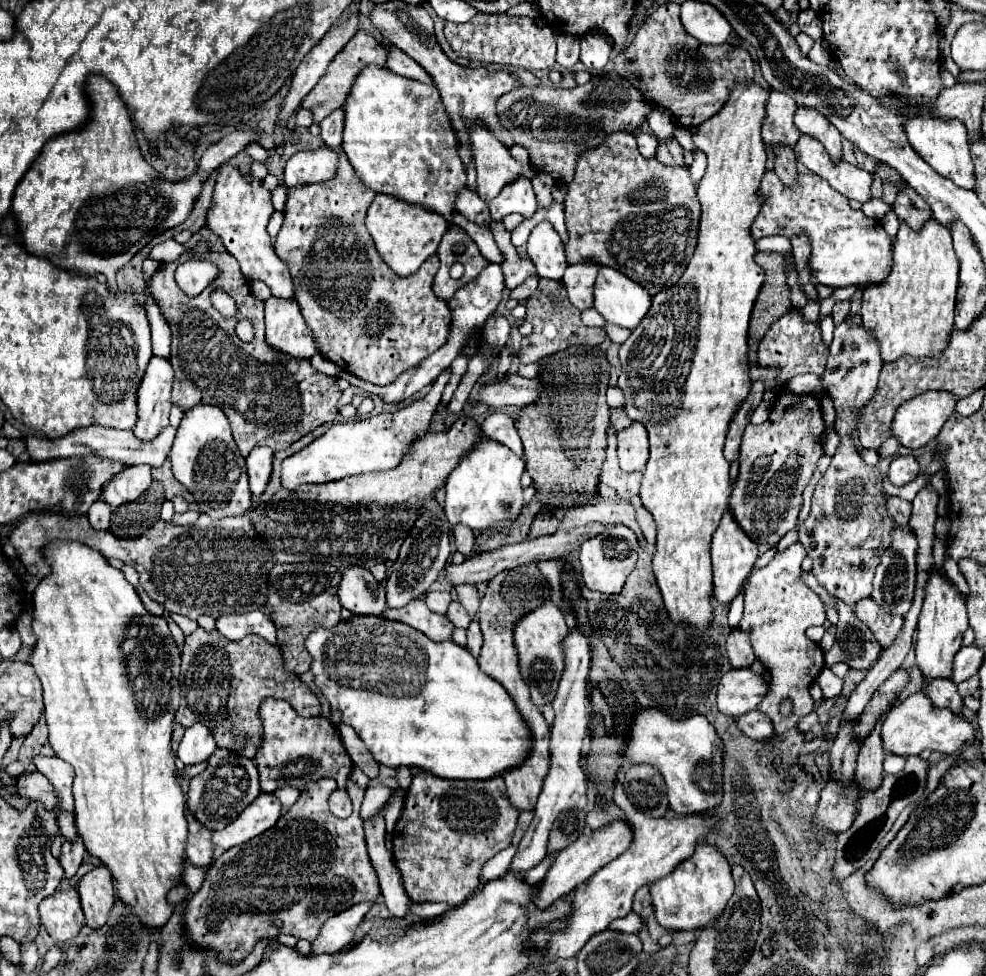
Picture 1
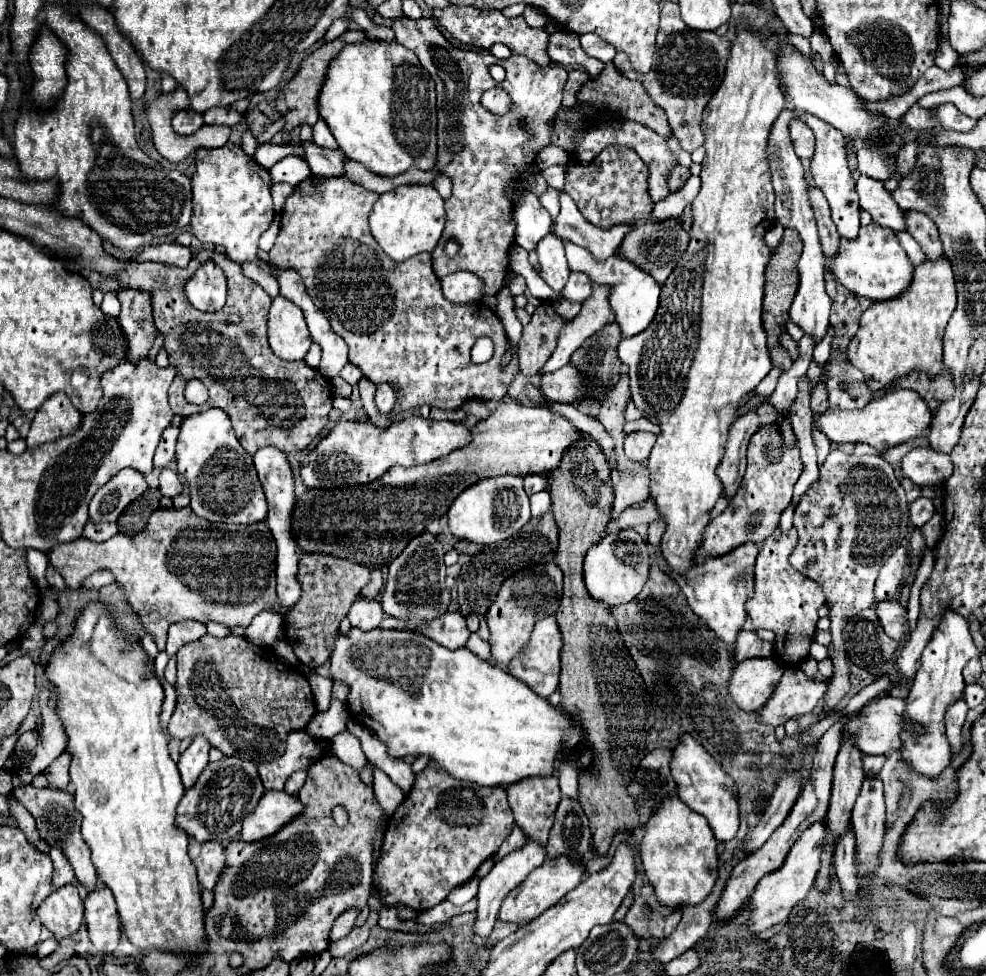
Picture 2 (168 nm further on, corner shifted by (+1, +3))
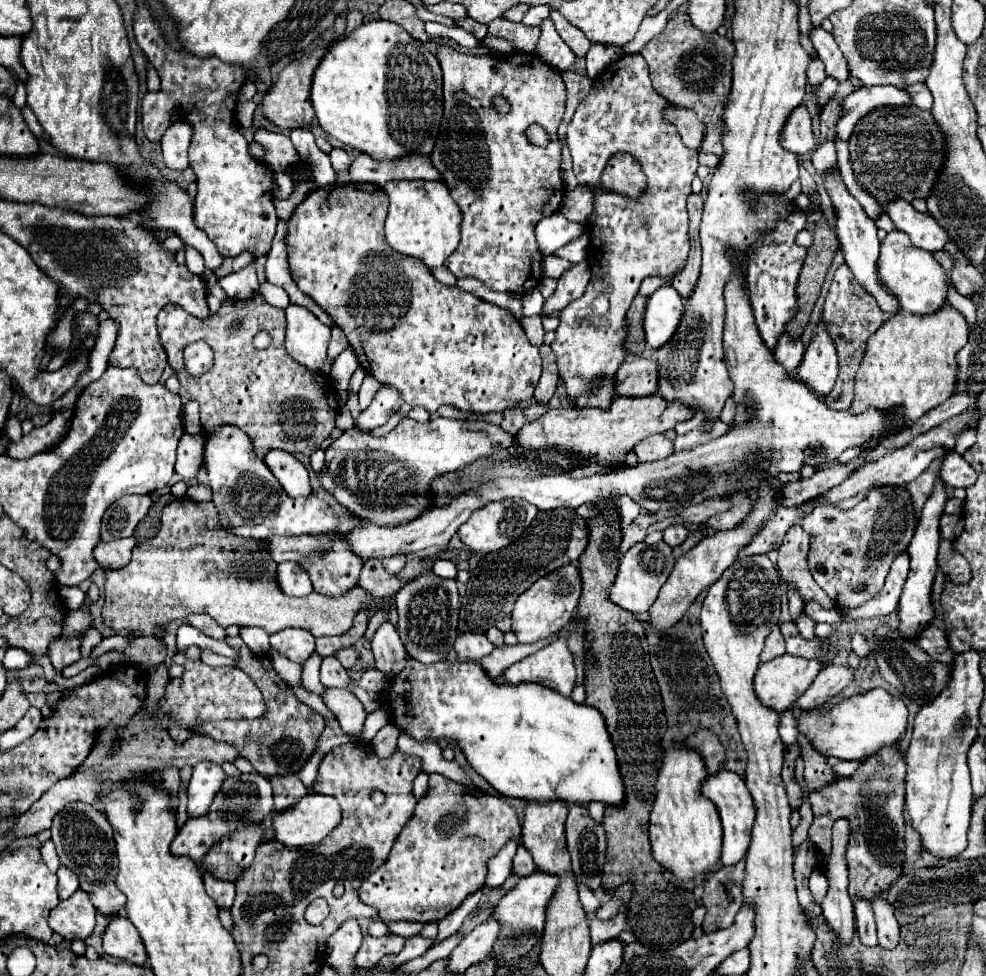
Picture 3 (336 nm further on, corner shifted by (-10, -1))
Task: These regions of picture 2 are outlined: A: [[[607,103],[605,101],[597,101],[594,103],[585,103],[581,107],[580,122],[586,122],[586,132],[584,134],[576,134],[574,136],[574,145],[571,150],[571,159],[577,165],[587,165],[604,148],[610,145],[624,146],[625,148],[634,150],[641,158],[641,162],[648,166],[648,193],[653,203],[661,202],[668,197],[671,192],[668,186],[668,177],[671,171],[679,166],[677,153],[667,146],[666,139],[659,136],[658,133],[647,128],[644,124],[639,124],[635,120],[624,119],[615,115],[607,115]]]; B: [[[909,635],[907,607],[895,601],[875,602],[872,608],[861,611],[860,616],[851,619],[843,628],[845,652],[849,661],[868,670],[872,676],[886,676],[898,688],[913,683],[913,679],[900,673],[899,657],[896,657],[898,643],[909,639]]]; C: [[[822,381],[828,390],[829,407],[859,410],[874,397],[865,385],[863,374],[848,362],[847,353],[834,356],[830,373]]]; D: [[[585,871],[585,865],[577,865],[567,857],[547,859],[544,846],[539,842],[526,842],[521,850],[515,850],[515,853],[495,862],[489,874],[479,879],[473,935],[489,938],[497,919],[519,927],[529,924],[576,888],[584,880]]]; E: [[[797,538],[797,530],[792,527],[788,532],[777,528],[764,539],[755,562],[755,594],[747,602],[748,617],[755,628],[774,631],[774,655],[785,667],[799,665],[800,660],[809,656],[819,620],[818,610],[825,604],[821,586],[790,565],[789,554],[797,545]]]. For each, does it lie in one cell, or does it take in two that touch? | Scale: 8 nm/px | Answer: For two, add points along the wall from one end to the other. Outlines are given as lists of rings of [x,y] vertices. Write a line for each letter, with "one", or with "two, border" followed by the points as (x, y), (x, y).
A: one
B: two, border (873, 606), (883, 629), (898, 642)
C: one
D: two, border (547, 860), (538, 865), (505, 896), (498, 910), (497, 918)
E: one

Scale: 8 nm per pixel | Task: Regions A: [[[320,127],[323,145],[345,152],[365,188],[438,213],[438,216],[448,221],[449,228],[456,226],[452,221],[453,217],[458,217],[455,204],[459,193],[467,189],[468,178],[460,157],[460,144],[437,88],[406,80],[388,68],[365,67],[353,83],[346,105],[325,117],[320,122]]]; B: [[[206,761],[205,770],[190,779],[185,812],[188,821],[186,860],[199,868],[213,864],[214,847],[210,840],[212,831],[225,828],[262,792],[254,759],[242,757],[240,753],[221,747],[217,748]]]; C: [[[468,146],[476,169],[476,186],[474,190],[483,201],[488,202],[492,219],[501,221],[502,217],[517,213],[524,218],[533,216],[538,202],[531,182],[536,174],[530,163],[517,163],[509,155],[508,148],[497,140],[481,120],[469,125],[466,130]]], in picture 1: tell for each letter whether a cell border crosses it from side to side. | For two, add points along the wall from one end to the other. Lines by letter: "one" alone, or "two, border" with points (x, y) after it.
A: two, border (344, 108), (344, 125), (340, 149)
B: two, border (187, 804), (192, 814), (211, 832)
C: two, border (530, 178), (525, 175), (517, 175), (507, 182), (488, 202)

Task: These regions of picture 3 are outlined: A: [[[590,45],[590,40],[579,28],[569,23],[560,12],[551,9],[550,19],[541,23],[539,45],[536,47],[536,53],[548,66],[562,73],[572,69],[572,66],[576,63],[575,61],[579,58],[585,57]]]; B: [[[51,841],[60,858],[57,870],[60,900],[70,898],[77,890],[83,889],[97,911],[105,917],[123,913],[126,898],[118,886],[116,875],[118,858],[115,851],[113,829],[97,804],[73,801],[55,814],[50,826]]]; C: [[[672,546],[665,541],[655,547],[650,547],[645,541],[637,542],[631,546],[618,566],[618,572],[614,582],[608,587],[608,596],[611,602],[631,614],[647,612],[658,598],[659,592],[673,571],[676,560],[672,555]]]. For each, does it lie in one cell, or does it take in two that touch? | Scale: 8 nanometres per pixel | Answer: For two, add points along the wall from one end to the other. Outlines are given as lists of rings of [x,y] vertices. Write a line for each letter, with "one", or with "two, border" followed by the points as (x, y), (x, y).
A: two, border (550, 18), (558, 35), (579, 57)
B: two, border (60, 865), (66, 865), (76, 875), (80, 888)
C: one

